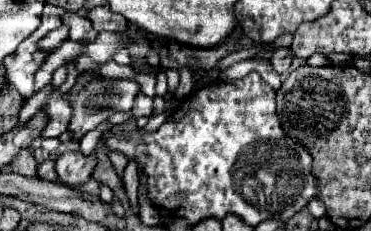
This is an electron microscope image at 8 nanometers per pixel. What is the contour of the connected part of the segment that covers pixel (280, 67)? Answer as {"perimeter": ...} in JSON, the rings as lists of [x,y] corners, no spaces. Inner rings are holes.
{"perimeter":[[[277,48],[275,52],[273,52],[273,56],[271,56],[271,66],[273,66],[273,70],[277,72],[277,74],[285,74],[287,70],[289,70],[289,66],[291,66],[291,50],[289,48]]]}

